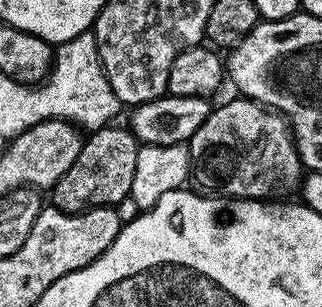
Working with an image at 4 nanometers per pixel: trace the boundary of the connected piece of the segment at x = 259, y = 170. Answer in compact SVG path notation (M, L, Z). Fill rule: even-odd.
M238 100L227 101L224 105L216 104L205 123L201 123L201 127L197 127L191 137L190 188L202 197L229 197L237 201L290 198L287 196L300 188L305 170L286 120L280 114L258 105L256 101Z

